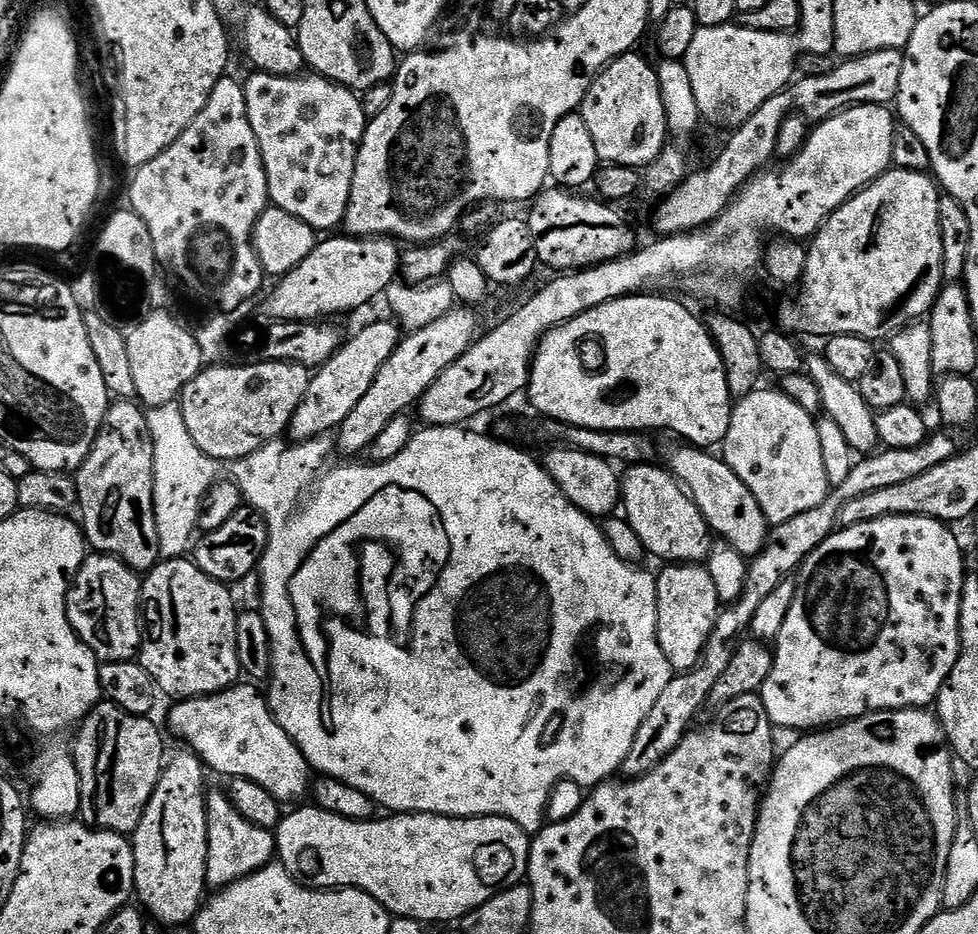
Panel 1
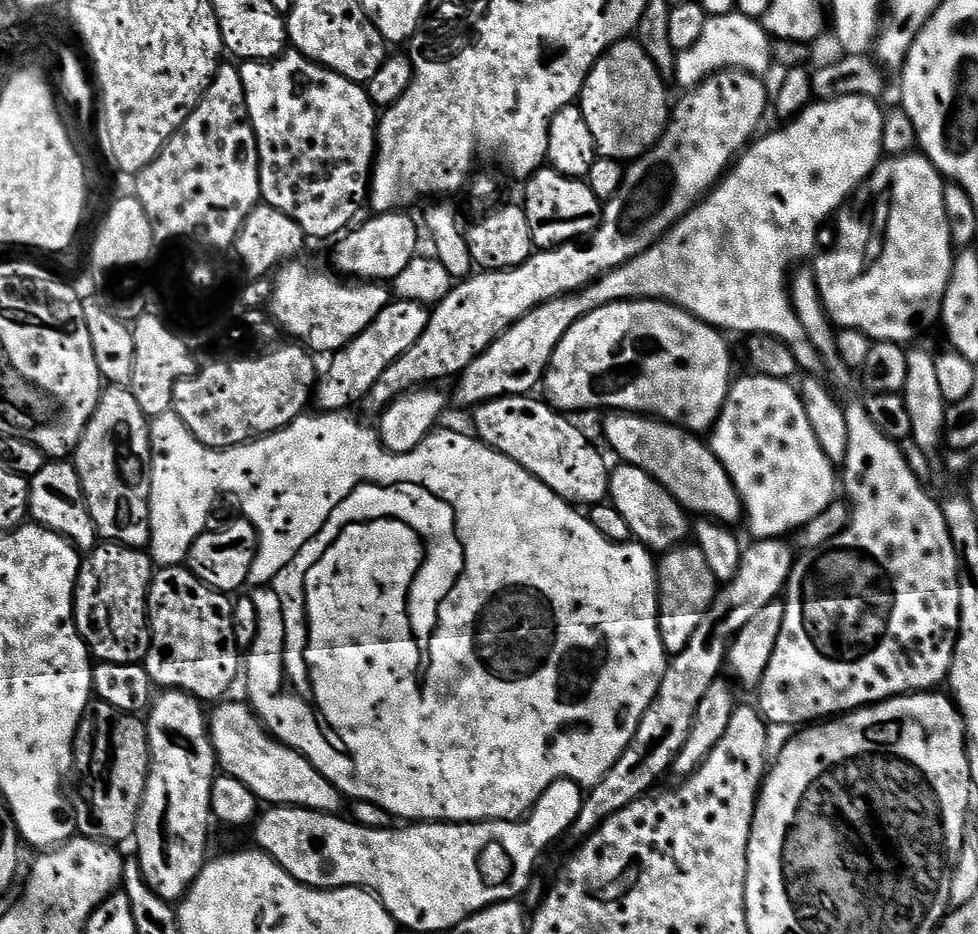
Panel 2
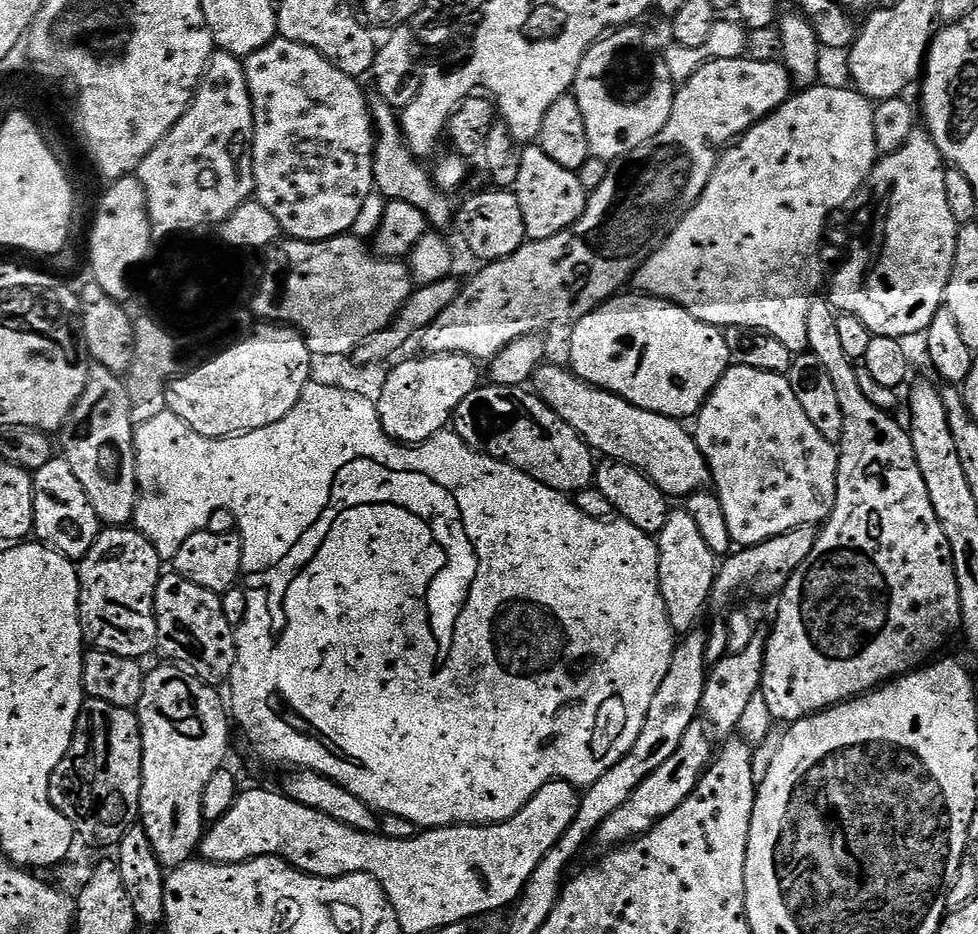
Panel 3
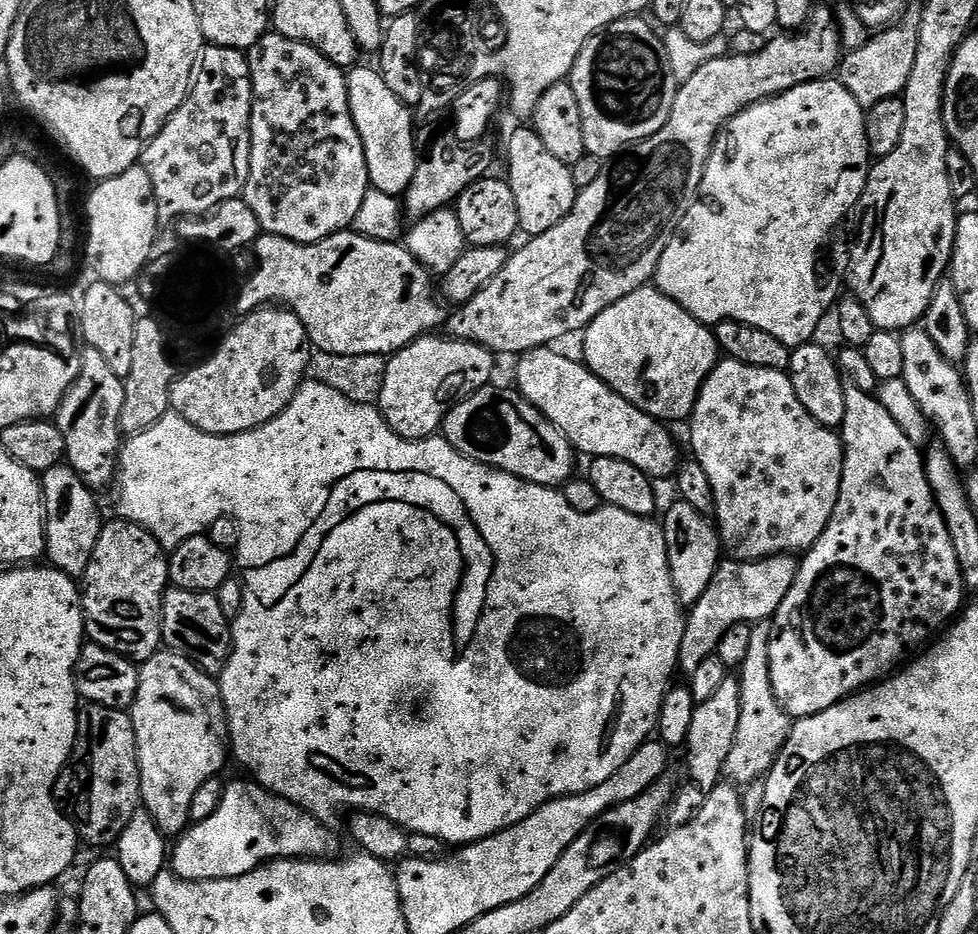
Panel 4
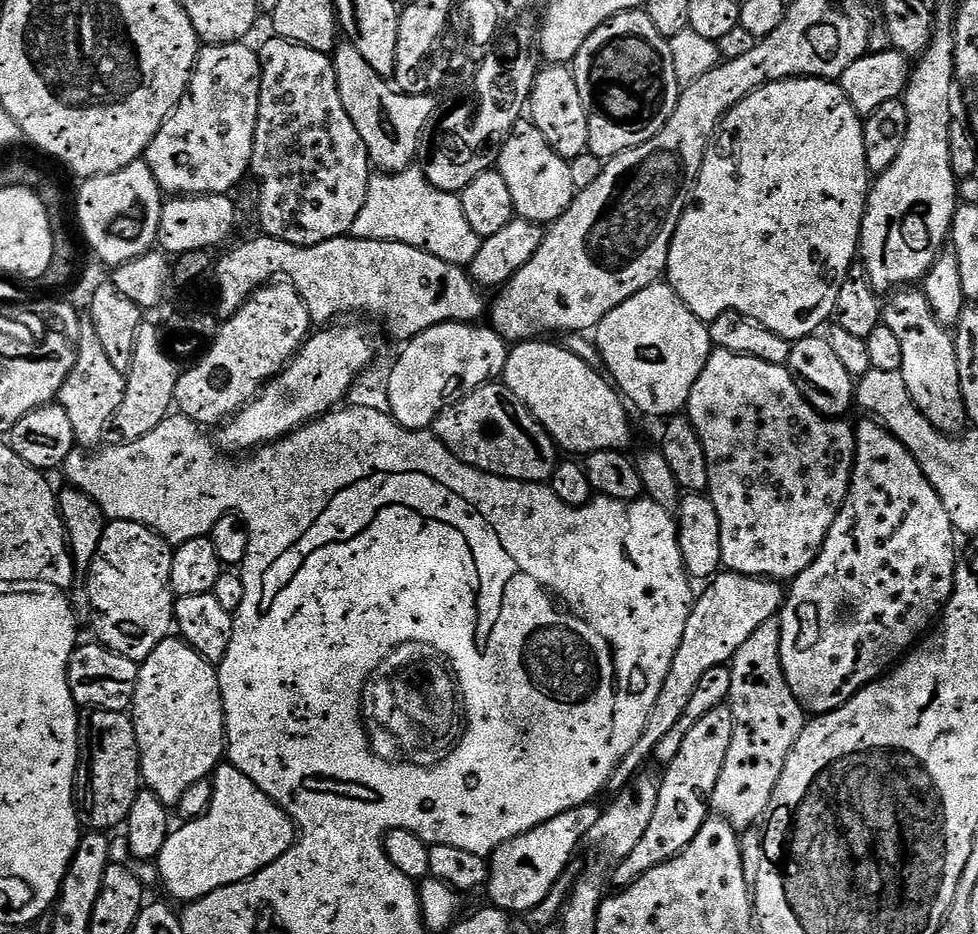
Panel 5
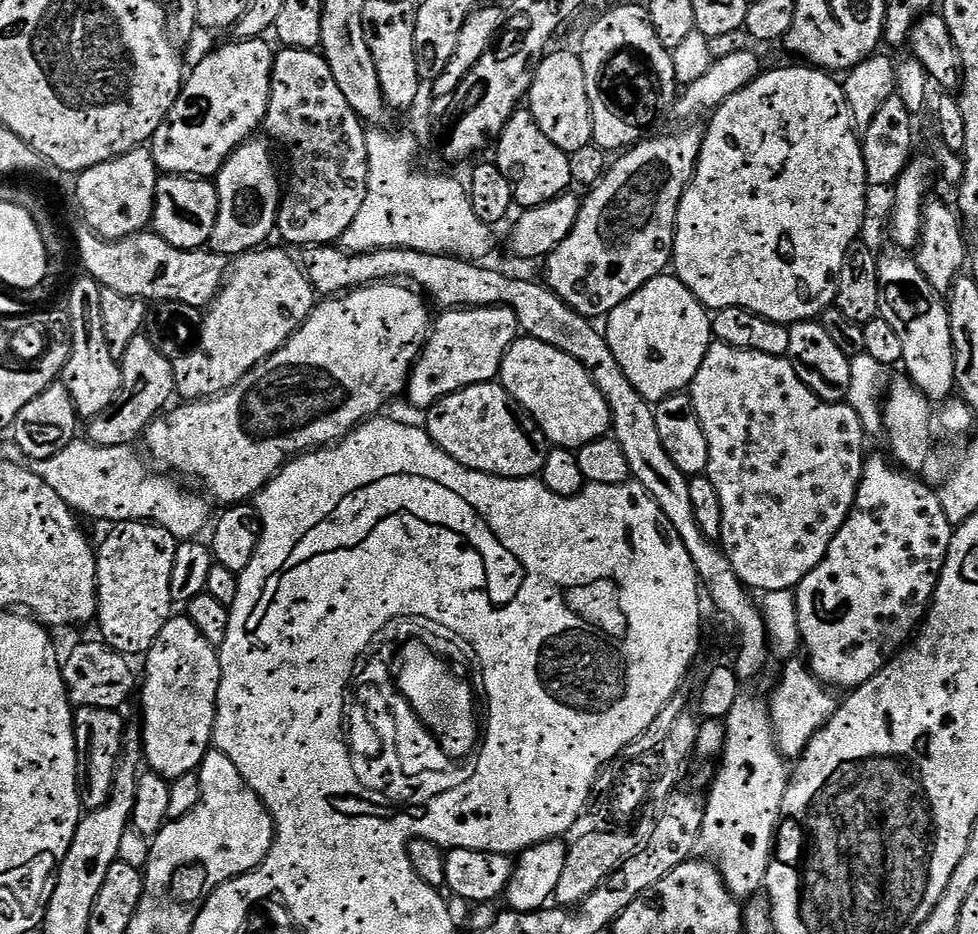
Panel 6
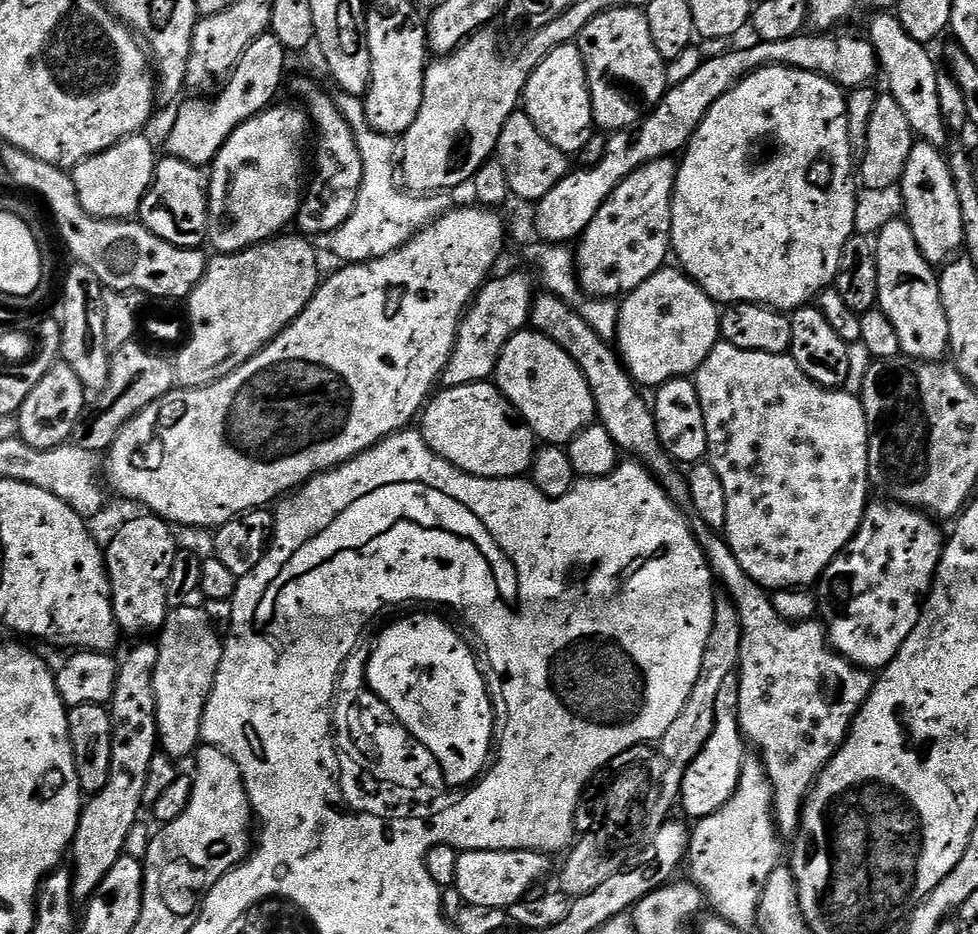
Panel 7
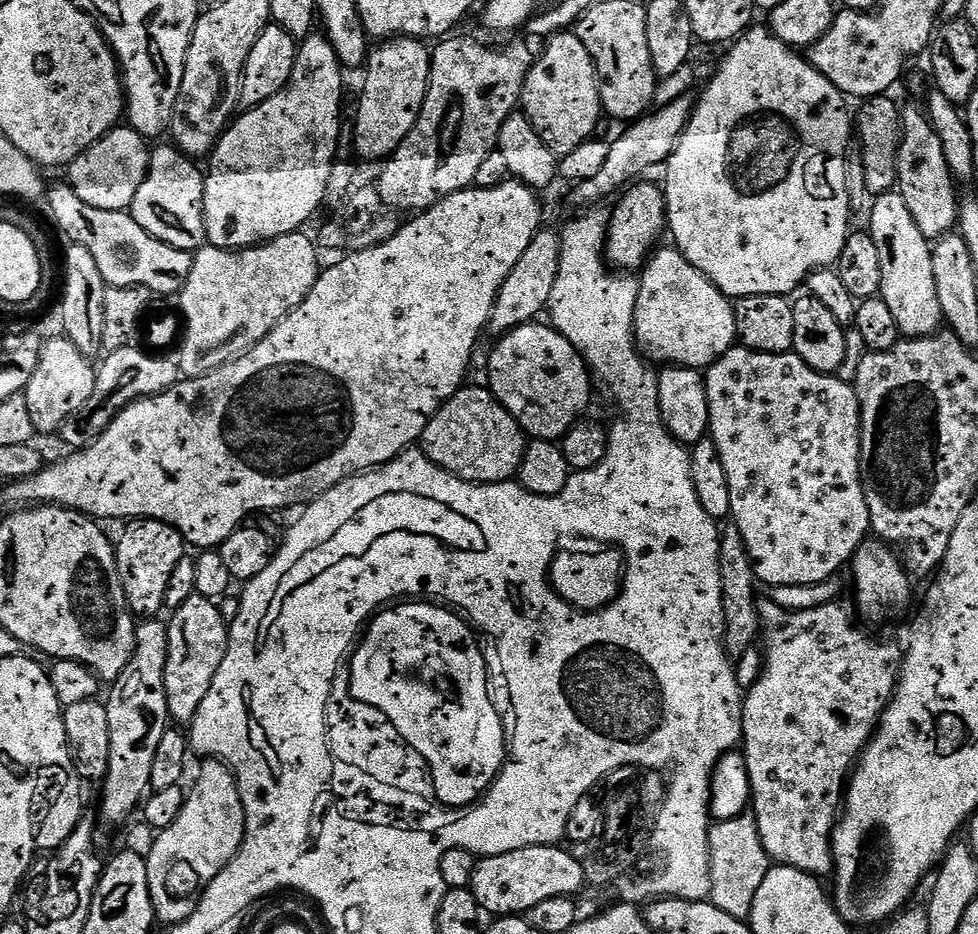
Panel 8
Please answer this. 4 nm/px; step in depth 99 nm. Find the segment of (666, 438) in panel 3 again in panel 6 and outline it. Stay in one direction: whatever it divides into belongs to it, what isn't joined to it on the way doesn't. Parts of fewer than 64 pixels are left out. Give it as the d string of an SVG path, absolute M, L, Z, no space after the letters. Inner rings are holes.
M517 338L506 350L500 367L499 383L534 418L534 422L557 448L579 450L595 440L603 440L611 433L612 415L606 398L594 386L590 374L570 354L546 346L531 338Z

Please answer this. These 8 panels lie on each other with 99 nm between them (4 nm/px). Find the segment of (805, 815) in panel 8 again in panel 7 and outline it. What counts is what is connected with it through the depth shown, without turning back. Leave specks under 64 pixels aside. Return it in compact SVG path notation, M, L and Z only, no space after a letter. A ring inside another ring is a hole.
M693 515L690 520L692 533L696 535L698 546L702 546L704 557L712 567L713 577L719 587L738 606L738 616L742 618L742 650L740 651L740 689L738 690L738 714L740 729L749 745L757 748L758 758L764 763L766 774L772 783L772 815L776 817L776 827L784 838L795 837L800 829L800 817L804 814L804 802L816 784L822 770L834 758L834 754L844 744L852 719L872 692L874 676L871 671L854 667L844 659L828 638L828 629L819 619L793 622L784 620L774 610L772 597L746 570L742 570L734 550L730 550L727 540L717 529L702 522Z

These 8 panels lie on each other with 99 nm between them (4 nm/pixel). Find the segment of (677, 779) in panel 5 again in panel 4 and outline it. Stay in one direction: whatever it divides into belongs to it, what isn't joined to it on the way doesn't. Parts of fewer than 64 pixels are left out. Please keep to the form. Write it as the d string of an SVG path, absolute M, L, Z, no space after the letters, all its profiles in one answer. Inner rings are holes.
M726 678L718 690L705 701L697 703L694 718L690 718L690 728L686 739L688 757L684 760L685 784L675 789L671 805L666 813L669 825L685 824L696 810L706 802L706 798L724 776L724 763L730 754L734 734L738 734L738 714L740 713L740 682L736 678Z

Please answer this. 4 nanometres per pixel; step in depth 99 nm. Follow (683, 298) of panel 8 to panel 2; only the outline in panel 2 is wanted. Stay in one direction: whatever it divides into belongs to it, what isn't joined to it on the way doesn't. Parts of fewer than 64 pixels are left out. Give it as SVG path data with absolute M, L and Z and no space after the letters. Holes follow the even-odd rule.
M619 300L617 304L607 304L590 314L586 314L578 322L574 322L574 326L570 326L570 330L566 330L566 334L558 342L558 346L550 358L548 371L545 372L542 381L542 388L543 391L548 391L548 396L546 395L547 403L565 414L588 412L591 408L608 408L604 410L611 410L616 414L643 414L649 418L682 426L684 431L689 434L704 434L715 426L722 406L728 397L728 389L734 383L732 356L728 353L728 344L723 338L725 339L711 324L703 324L689 312L683 312L681 308L674 304L669 304L663 300Z

